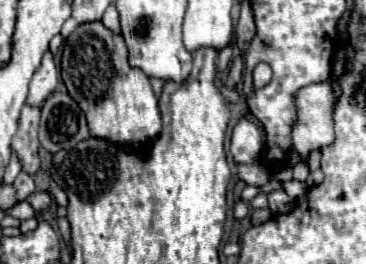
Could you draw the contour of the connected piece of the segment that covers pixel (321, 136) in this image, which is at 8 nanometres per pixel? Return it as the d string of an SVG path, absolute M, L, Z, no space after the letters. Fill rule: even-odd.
M332 78L322 81L322 83L312 83L296 91L294 95L296 103L296 121L292 123L292 145L300 153L300 161L292 167L293 178L299 181L306 181L310 171L303 164L306 155L314 149L320 149L324 145L330 145L334 141L334 123L333 123L333 106L334 91L332 87Z

